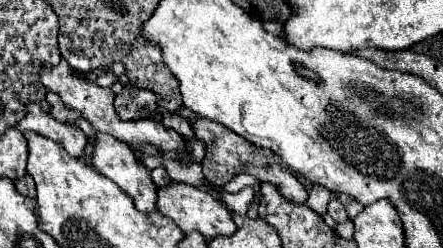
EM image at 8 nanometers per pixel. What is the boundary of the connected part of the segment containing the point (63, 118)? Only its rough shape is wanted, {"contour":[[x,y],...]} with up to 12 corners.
{"contour":[[47,94],[51,116],[59,122],[79,118],[71,110],[55,102],[55,94]]}

